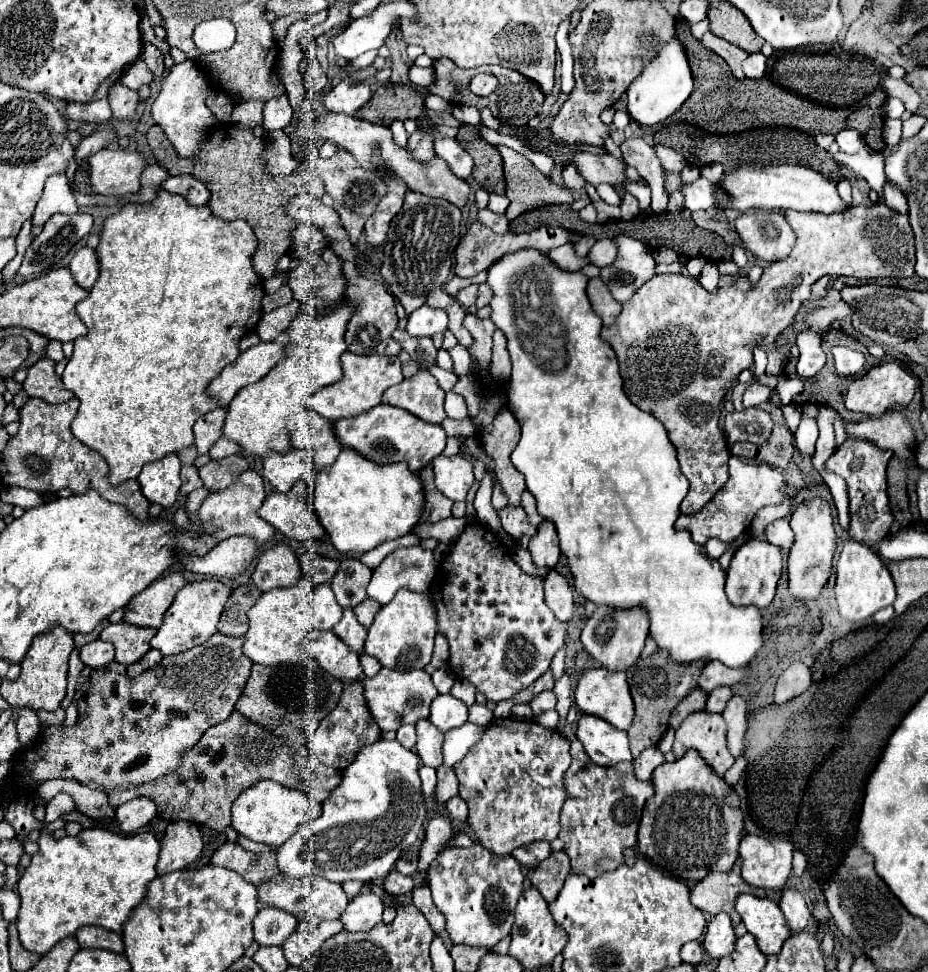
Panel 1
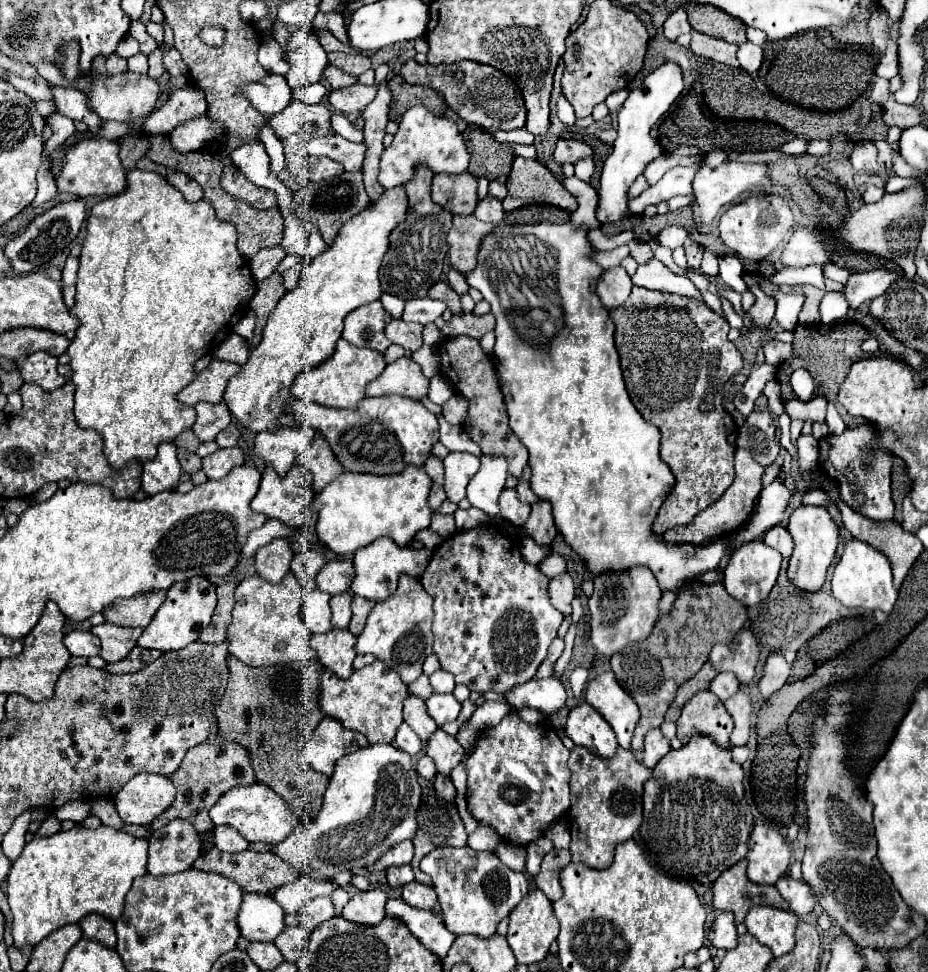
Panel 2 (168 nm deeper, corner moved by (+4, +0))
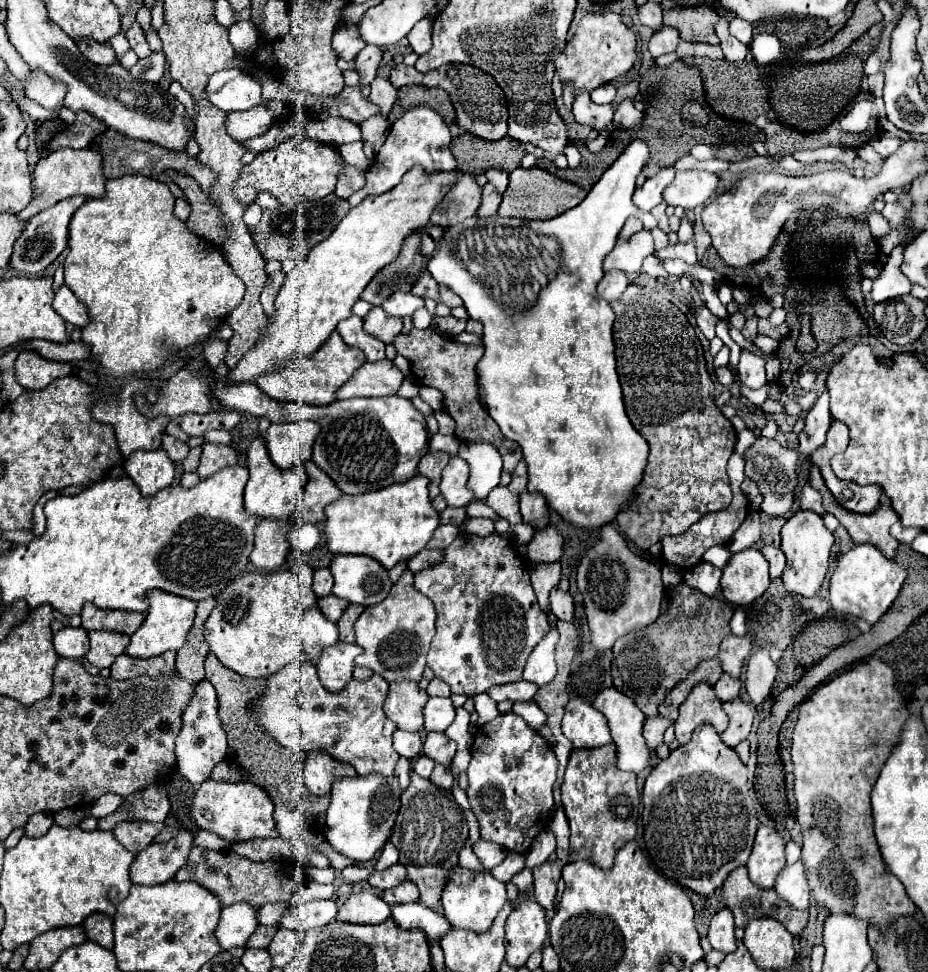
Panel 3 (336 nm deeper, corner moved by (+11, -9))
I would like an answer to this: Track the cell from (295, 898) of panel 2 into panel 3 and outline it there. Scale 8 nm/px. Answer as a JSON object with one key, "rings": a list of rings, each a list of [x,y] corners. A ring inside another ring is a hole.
{"rings":[[[270,903],[258,909],[260,925],[278,925],[280,917],[284,915],[284,909],[290,909],[290,903]]]}

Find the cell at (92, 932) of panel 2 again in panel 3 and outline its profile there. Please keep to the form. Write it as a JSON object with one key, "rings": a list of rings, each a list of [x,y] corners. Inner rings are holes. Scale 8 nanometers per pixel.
{"rings":[[[94,913],[82,923],[86,931],[86,939],[102,945],[104,949],[112,949],[114,945],[114,935],[112,935],[112,917],[104,917],[102,913]]]}

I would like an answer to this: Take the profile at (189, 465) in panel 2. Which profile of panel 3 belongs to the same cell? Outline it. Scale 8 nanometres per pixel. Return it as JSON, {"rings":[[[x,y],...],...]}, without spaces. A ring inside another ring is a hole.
{"rings":[[[162,435],[162,449],[168,453],[168,457],[174,461],[174,463],[182,463],[186,459],[186,455],[190,453],[190,447],[170,435]]]}

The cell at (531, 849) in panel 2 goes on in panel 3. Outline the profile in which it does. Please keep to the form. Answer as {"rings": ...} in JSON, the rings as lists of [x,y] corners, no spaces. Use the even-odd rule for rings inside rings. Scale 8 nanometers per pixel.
{"rings":[[[544,829],[536,837],[536,841],[532,841],[532,845],[530,845],[528,853],[526,853],[526,865],[524,867],[534,869],[534,867],[546,863],[548,857],[554,853],[554,849],[556,849],[556,837],[554,837],[554,833],[550,829]]]}

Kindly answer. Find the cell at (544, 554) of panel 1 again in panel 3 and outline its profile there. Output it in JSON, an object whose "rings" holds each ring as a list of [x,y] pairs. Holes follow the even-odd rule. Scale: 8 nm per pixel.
{"rings":[[[522,493],[520,495],[520,511],[522,511],[522,519],[524,523],[532,525],[534,529],[546,529],[548,521],[550,521],[550,511],[546,507],[544,497],[540,497],[538,493]]]}

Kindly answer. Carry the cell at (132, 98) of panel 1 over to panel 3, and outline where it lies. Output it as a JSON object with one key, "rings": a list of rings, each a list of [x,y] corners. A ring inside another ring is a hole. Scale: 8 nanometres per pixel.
{"rings":[[[78,41],[76,43],[80,53],[84,57],[88,57],[92,63],[98,63],[98,65],[112,65],[116,61],[116,53],[110,45],[96,45],[94,41]]]}

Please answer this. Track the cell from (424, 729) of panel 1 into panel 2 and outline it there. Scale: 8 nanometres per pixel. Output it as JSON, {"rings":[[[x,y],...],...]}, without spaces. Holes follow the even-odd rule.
{"rings":[[[409,694],[407,700],[403,702],[403,716],[405,716],[405,722],[419,734],[419,738],[423,742],[427,742],[431,738],[431,734],[437,730],[435,720],[431,720],[431,716],[427,716],[425,700],[417,698],[415,694]]]}

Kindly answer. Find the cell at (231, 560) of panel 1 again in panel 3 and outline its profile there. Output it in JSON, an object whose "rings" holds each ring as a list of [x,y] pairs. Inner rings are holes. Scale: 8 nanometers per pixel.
{"rings":[[[298,523],[294,527],[296,529],[292,529],[288,533],[290,545],[298,551],[312,551],[320,541],[320,529],[312,523]]]}

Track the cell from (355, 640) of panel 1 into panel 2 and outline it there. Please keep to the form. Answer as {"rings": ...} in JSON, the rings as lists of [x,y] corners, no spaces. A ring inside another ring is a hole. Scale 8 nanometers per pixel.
{"rings":[[[343,592],[339,596],[331,596],[331,612],[333,612],[333,626],[335,628],[347,628],[351,620],[351,592]]]}

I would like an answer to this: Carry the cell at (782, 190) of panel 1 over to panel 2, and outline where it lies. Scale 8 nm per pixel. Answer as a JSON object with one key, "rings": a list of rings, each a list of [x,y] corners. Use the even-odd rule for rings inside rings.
{"rings":[[[727,160],[715,168],[711,168],[709,164],[701,164],[699,174],[695,174],[695,180],[691,186],[693,186],[695,202],[699,206],[699,230],[709,232],[711,222],[721,212],[721,206],[733,204],[737,200],[737,196],[741,196],[741,194],[769,190],[769,174],[767,174],[765,164],[747,164],[747,162],[729,162]]]}

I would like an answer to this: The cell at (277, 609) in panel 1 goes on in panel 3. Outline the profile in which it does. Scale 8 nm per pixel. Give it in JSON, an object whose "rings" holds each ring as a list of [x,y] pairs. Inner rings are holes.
{"rings":[[[292,571],[246,573],[232,581],[220,595],[216,609],[206,621],[206,641],[210,651],[228,669],[246,677],[270,677],[292,661],[306,661],[300,639],[292,633],[292,619],[298,613],[290,591]]]}

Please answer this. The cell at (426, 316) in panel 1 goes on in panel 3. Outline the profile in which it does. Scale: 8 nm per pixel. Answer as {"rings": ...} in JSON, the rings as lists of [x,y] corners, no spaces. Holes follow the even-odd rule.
{"rings":[[[396,293],[396,297],[388,297],[388,301],[384,301],[382,309],[390,315],[390,317],[412,317],[418,309],[422,309],[426,303],[424,299],[412,295],[412,293]]]}

